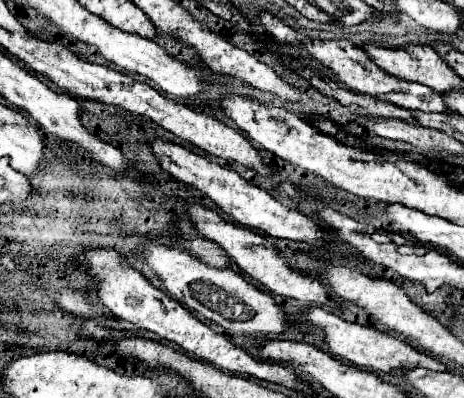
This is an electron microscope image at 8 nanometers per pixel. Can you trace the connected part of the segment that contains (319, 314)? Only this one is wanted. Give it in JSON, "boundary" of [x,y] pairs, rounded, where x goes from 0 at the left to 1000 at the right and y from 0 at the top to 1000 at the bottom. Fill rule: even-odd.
{"boundary":[[[672,774],[664,789],[655,789],[655,804],[694,824],[703,834],[703,859],[711,869],[711,884],[754,915],[767,915],[772,925],[793,925],[793,930],[806,930],[806,935],[845,935],[845,930],[888,930],[888,925],[922,925],[922,930],[948,930],[948,935],[961,935],[966,920],[948,905],[940,905],[935,894],[918,889],[918,884],[905,884],[897,874],[888,874],[875,854],[862,854],[853,844],[841,844],[832,834],[819,834],[810,824],[797,824],[797,819],[776,819],[776,814],[754,814],[728,794],[720,794],[716,784],[698,779],[698,774]]]}

